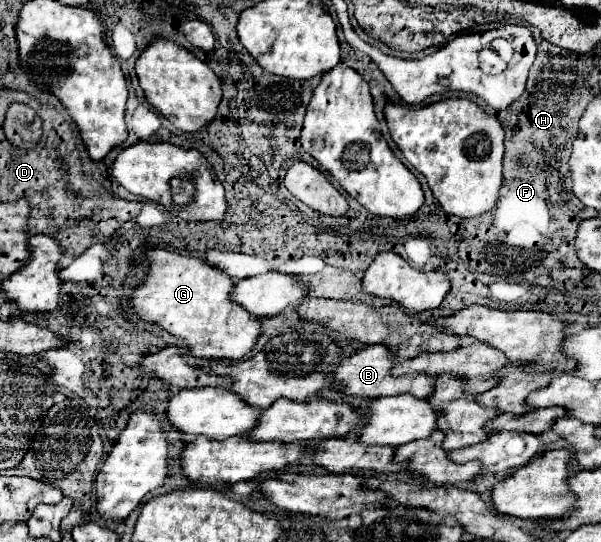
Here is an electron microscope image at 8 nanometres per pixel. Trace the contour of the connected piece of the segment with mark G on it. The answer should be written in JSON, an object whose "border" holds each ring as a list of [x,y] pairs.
{"border":[[[161,248],[149,250],[145,258],[149,272],[129,296],[131,308],[143,322],[181,338],[195,358],[241,360],[253,348],[261,328],[259,320],[249,318],[249,312],[229,300],[235,282],[227,274],[209,266],[203,258],[181,256]]]}

